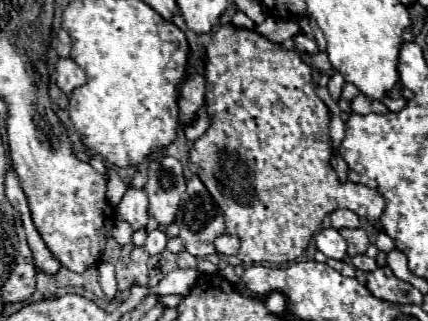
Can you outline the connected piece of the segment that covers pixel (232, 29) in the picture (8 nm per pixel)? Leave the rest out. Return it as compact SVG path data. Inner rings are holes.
M227 23L227 25L221 25L215 31L215 35L212 36L211 41L206 47L205 58L205 70L207 70L207 99L205 99L205 103L207 103L207 113L211 115L213 123L195 141L193 149L189 151L189 157L191 157L189 169L203 181L203 185L207 187L207 191L213 195L213 199L221 207L223 217L225 217L227 233L239 237L239 241L241 241L241 247L239 247L239 253L237 253L239 261L243 261L245 265L251 265L251 263L273 263L273 265L279 265L279 263L295 261L307 249L307 245L313 239L313 235L321 229L321 221L325 219L325 215L331 213L331 211L335 211L335 209L351 209L361 219L369 221L375 229L381 229L379 217L381 217L381 213L385 209L383 197L375 189L369 189L369 187L365 187L361 183L351 183L351 181L339 183L333 167L329 165L329 159L331 159L331 139L329 139L331 115L329 115L327 105L315 95L311 67L301 59L301 55L297 51L285 51L281 45L265 39L257 31L241 29L241 27L235 27L235 25Z

